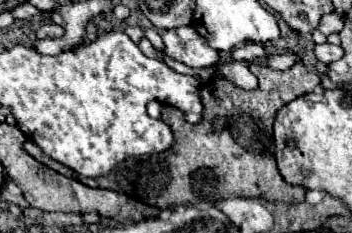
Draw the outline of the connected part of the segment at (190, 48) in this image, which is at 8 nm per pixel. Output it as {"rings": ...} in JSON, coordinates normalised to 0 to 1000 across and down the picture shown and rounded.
{"rings":[[[545,107],[466,133],[460,167],[472,193],[472,236],[534,288],[574,296],[614,279],[625,253],[619,219],[608,219]]]}

